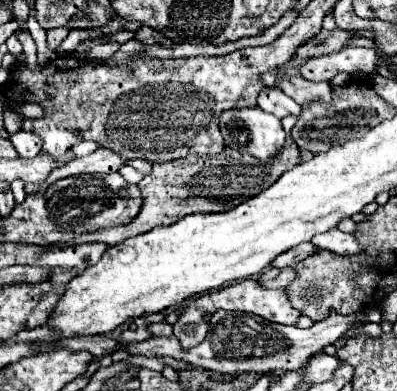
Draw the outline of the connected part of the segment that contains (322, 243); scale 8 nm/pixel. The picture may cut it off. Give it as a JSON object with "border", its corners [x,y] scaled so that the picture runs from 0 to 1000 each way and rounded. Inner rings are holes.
{"border":[[[846,581],[836,591],[796,601],[781,621],[791,621],[796,632],[811,632],[811,637],[831,637],[841,647],[861,647],[861,652],[892,652],[897,642],[907,642],[897,611],[877,596],[861,596]]]}

